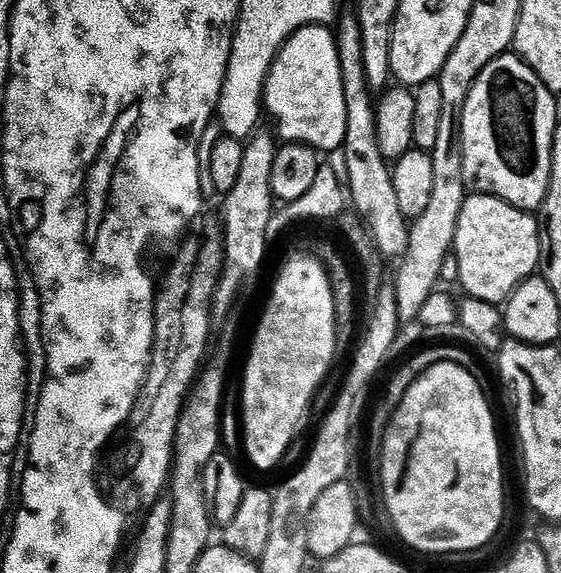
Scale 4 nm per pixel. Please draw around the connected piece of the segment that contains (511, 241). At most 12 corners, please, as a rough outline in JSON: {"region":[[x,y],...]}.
{"region":[[468,194],[453,267],[467,295],[506,304],[539,271],[540,220]]}

